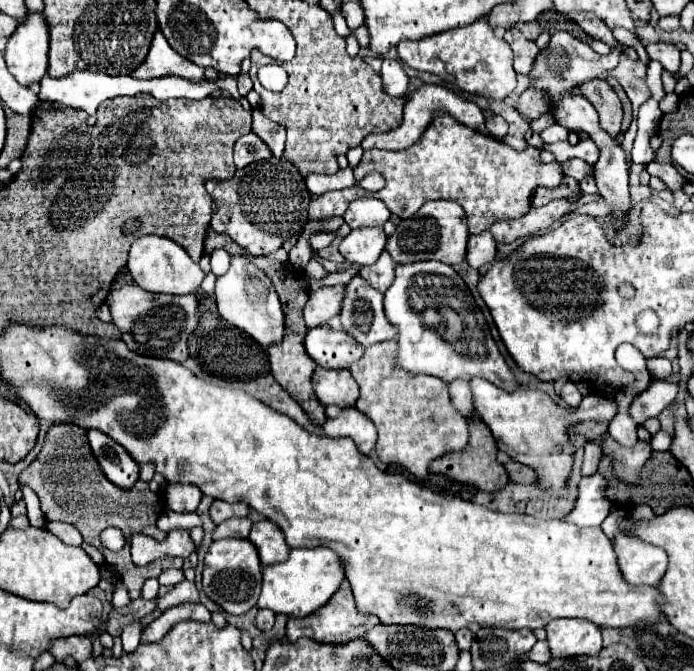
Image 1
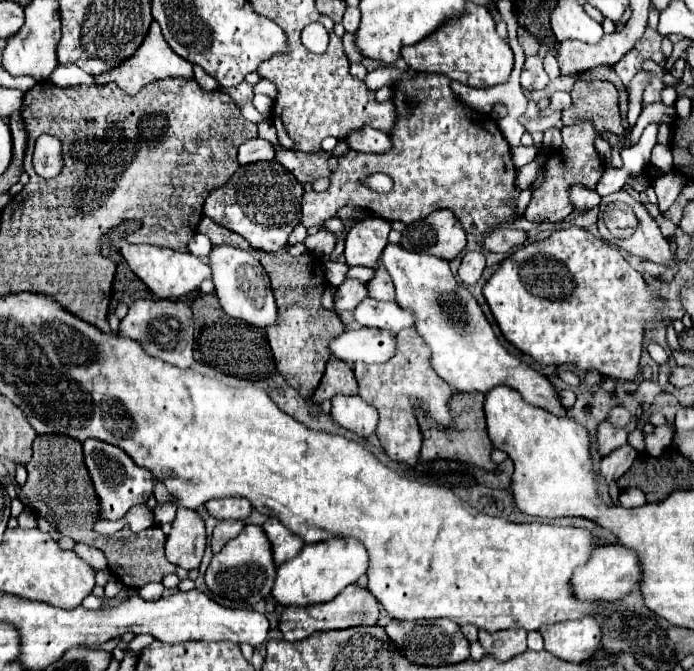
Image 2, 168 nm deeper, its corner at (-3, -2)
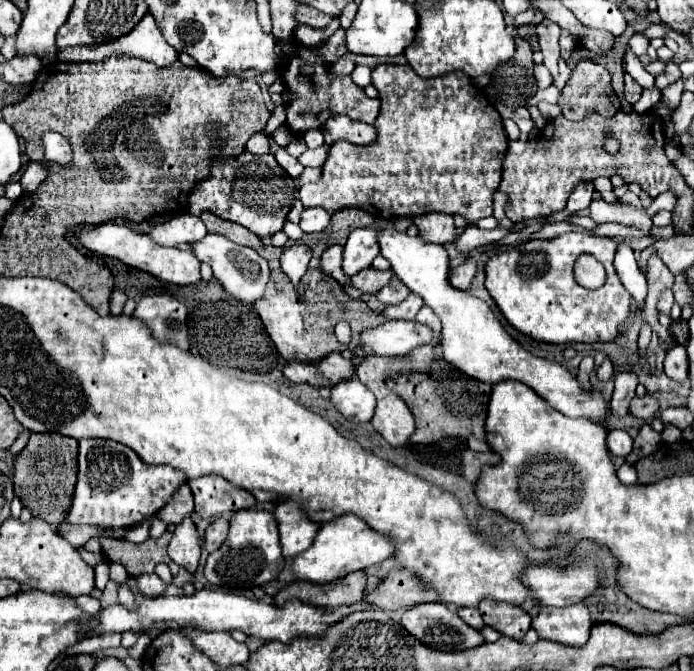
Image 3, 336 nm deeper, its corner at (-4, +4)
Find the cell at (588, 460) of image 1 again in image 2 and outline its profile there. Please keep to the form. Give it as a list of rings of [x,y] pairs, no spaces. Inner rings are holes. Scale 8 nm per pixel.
[[[604,420],[600,426],[598,426],[598,452],[602,456],[610,454],[614,448],[620,448],[622,444],[626,444],[626,438],[628,438],[628,432],[624,428],[614,428],[614,424],[610,424],[608,420]]]

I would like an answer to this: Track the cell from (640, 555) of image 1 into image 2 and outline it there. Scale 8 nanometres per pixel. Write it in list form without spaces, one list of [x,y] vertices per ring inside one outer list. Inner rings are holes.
[[[598,546],[594,548],[590,560],[574,570],[574,576],[570,580],[572,592],[582,602],[614,602],[622,596],[628,596],[632,588],[640,584],[640,562],[638,554],[626,546]]]

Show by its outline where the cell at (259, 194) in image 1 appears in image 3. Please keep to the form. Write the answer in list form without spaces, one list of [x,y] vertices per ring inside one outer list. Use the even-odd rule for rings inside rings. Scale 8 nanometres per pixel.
[[[243,152],[237,158],[225,158],[213,162],[211,176],[191,192],[189,212],[199,216],[209,210],[223,220],[231,220],[235,224],[245,226],[259,238],[271,238],[275,232],[283,230],[287,214],[297,198],[299,190],[295,188],[293,178],[277,164],[273,154],[249,154]]]

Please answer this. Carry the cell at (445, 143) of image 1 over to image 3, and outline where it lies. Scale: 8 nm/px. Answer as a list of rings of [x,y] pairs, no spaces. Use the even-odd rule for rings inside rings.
[[[379,64],[373,68],[371,78],[381,100],[381,112],[375,120],[377,140],[367,146],[357,146],[345,140],[335,142],[329,150],[327,162],[323,164],[321,180],[299,188],[299,200],[303,206],[321,206],[331,214],[351,206],[385,220],[441,212],[463,216],[467,224],[475,224],[477,220],[491,216],[491,198],[499,188],[501,164],[509,146],[509,138],[495,106],[483,94],[479,94],[481,90],[473,86],[463,72],[423,78],[415,74],[409,64]]]

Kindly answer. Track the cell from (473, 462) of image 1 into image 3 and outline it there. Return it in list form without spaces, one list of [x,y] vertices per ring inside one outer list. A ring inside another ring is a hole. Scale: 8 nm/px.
[[[437,358],[433,370],[429,370],[427,374],[401,374],[387,382],[389,388],[405,400],[405,404],[415,416],[417,430],[411,436],[411,442],[433,444],[443,438],[485,440],[485,418],[491,396],[491,384],[461,376],[465,374],[459,374],[459,370],[451,370],[451,366],[445,366],[445,362]]]

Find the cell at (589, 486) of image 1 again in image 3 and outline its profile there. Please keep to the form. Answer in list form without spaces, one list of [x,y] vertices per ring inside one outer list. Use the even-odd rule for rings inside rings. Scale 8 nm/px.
[[[611,430],[607,436],[607,448],[613,456],[627,456],[633,450],[633,438],[625,430]]]

